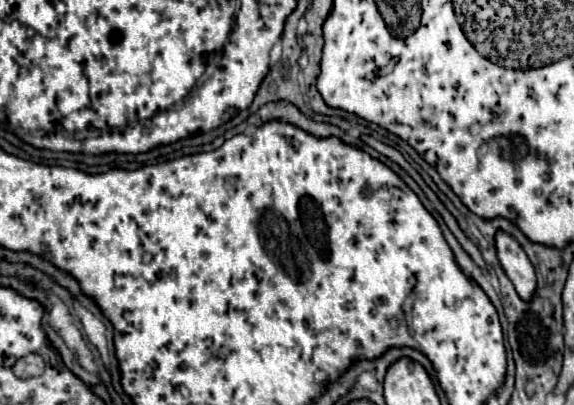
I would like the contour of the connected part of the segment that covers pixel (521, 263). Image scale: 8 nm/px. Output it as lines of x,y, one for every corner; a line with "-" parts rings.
499,233
499,237
495,237
495,247
497,247
499,261
507,277
515,285
515,291
519,293
519,297
523,297
523,301
527,303
533,301
535,289
537,289
535,269
529,257
523,253
521,245
513,237
507,237
507,233

